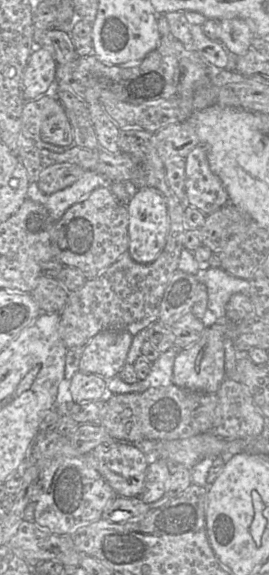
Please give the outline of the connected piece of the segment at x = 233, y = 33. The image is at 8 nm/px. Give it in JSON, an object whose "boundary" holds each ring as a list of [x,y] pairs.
{"boundary":[[[240,18],[218,21],[219,41],[228,53],[240,56],[250,49],[253,33],[249,25]]]}

